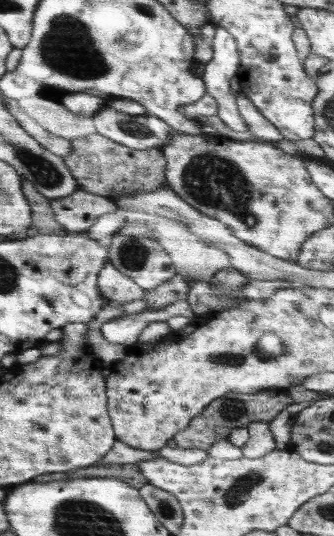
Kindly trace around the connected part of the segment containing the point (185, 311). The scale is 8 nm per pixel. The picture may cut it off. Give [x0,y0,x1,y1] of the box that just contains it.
[101,301,194,348]

